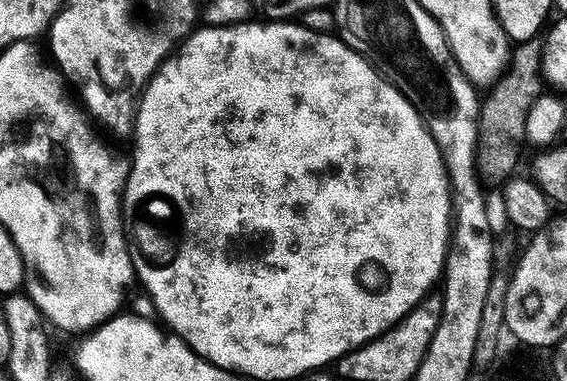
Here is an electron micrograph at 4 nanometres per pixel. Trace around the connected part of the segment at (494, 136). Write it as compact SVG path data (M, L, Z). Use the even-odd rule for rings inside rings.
M535 37L526 39L511 50L510 62L502 76L489 88L480 103L478 113L478 164L479 176L487 184L505 184L515 174L518 158L522 155L522 143L527 142L526 126L528 109L544 91L542 73L543 40Z

